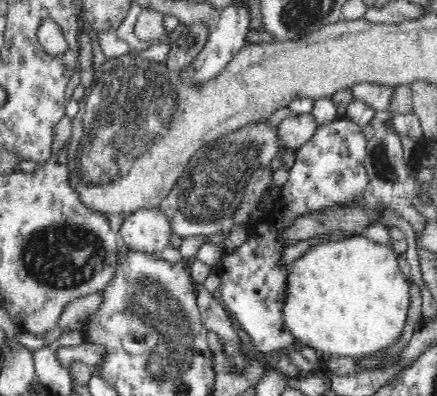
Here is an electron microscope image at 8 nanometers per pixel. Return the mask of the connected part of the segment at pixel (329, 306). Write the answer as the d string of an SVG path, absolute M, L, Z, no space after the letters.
M351 236L338 241L319 243L292 264L287 265L284 276L286 276L284 280L286 296L285 304L281 308L284 327L292 333L295 339L301 341L301 344L304 344L305 347L314 348L321 355L363 357L364 354L376 352L376 350L383 348L384 345L391 344L396 340L397 336L402 334L403 328L405 328L410 307L410 283L401 273L397 262L397 254L392 245L380 244L364 236Z

